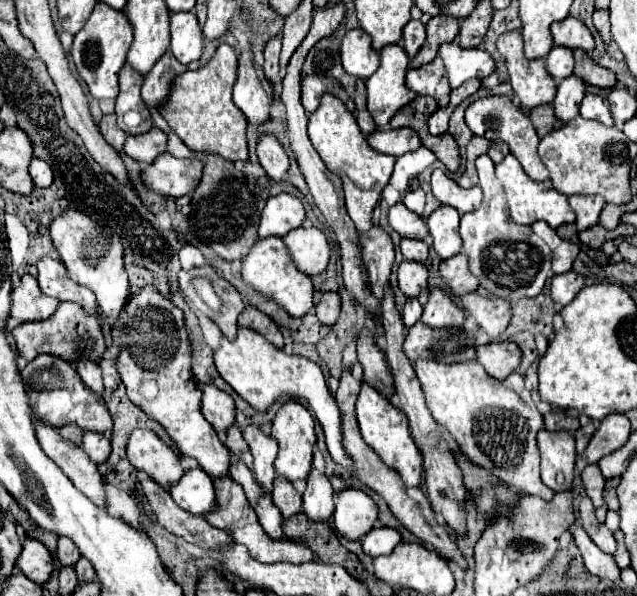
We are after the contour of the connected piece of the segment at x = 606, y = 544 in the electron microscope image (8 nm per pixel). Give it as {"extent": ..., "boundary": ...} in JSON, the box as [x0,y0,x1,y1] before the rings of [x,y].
{"extent":[579,497,617,553],"boundary":[[[583,497],[581,499],[581,505],[579,505],[579,513],[581,513],[581,521],[583,521],[583,529],[589,533],[589,537],[593,539],[593,543],[605,551],[605,553],[615,553],[617,551],[617,541],[613,537],[613,533],[601,525],[595,517],[595,509],[593,509],[593,503],[589,497]]]}

